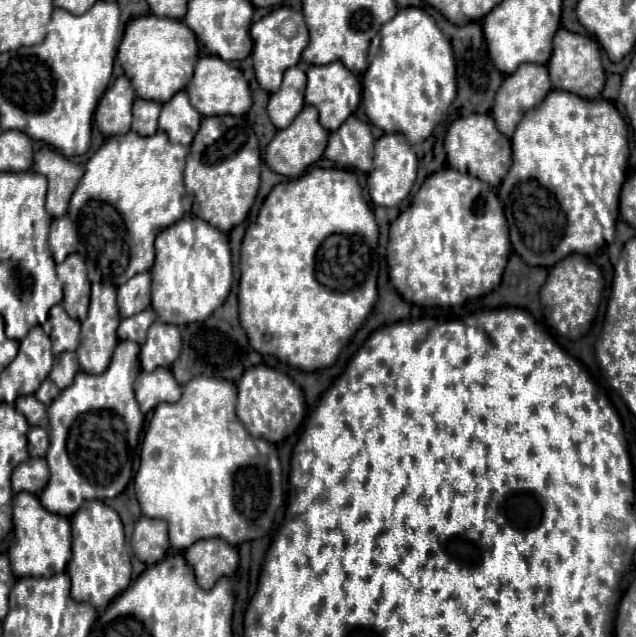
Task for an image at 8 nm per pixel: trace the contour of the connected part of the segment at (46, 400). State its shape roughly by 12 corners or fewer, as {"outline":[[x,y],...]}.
{"outline":[[50,379],[40,385],[34,397],[44,405],[50,405],[52,399],[60,395]]}

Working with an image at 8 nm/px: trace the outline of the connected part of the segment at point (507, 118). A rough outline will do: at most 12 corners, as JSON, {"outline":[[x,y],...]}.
{"outline":[[522,63],[496,91],[492,117],[512,137],[552,89],[546,65]]}

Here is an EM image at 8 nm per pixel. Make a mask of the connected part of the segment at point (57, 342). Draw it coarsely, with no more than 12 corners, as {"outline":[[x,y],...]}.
{"outline":[[50,309],[54,355],[76,351],[80,323],[62,309]]}

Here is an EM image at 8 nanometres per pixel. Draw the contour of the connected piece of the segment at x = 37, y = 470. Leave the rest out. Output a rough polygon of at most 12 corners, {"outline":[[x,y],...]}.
{"outline":[[42,457],[20,463],[12,473],[14,493],[38,495],[48,483]]}

